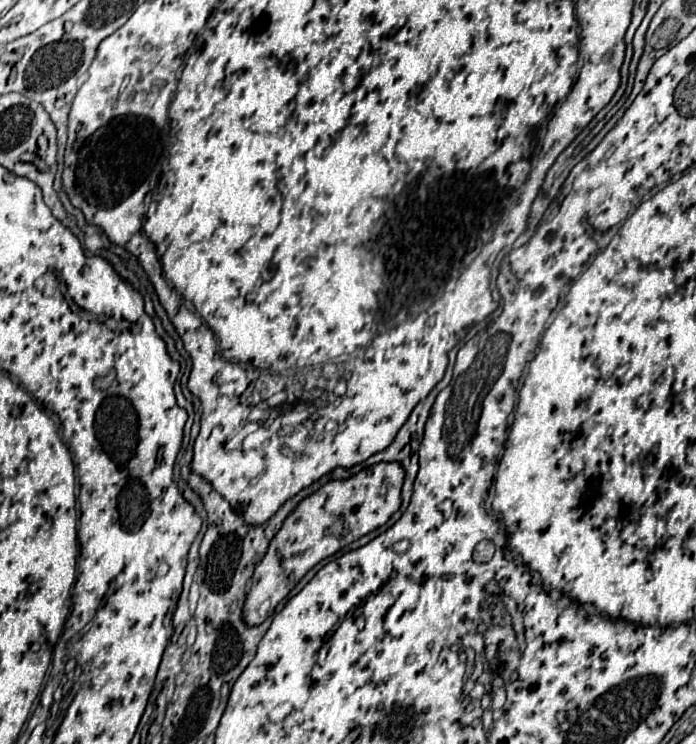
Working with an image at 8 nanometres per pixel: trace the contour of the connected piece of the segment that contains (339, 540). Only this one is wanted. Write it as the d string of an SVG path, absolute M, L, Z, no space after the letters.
M377 463L349 479L333 479L319 491L307 495L287 515L275 539L271 539L267 555L255 565L251 589L243 605L243 621L251 627L263 623L313 565L385 525L401 507L403 477L403 467L399 463Z

